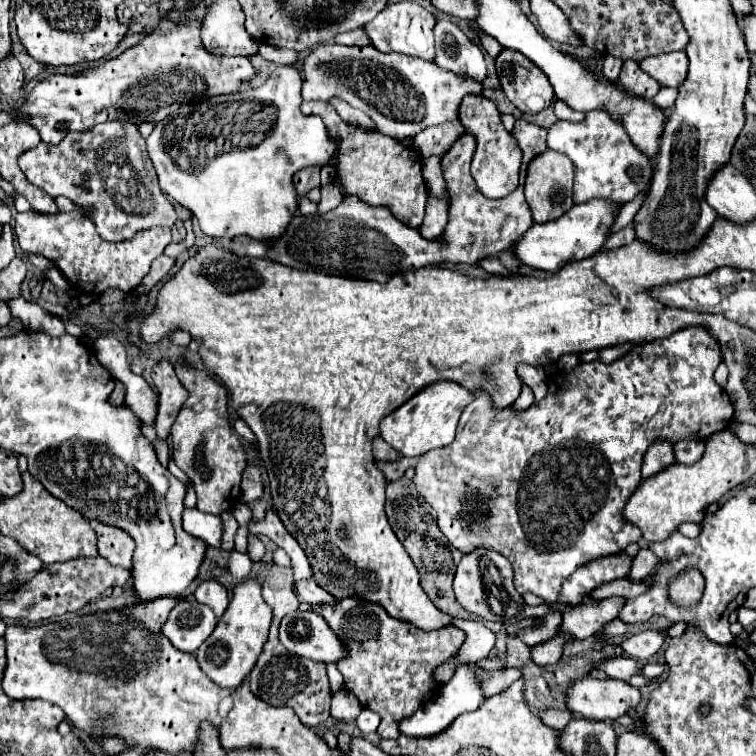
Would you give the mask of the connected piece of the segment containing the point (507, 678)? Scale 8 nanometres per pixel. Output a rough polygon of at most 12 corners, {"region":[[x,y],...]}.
{"region":[[512,671],[490,675],[484,685],[486,697],[512,685]]}

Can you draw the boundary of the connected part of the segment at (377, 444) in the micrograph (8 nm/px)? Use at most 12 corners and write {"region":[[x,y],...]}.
{"region":[[374,437],[372,453],[376,461],[400,459],[396,449]]}

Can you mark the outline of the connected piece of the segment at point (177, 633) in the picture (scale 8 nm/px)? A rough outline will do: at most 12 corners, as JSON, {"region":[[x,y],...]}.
{"region":[[190,599],[170,611],[162,633],[196,653],[218,619]]}

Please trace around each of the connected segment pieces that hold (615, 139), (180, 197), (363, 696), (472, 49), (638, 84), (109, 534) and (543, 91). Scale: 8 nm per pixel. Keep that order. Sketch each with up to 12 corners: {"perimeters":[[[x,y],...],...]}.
{"perimeters":[[[606,111],[558,121],[548,147],[576,167],[574,203],[624,205],[650,161]],[[298,69],[190,103],[146,143],[218,239],[280,237],[336,149]],[[372,601],[320,615],[346,647],[344,687],[382,739],[432,701],[466,637],[426,633]],[[438,21],[436,65],[486,79],[480,47],[452,21]],[[636,61],[624,63],[618,81],[626,91],[652,99],[660,83]],[[94,521],[100,555],[132,571],[132,537]],[[502,49],[496,71],[522,113],[550,107],[554,93],[522,53]]]}

